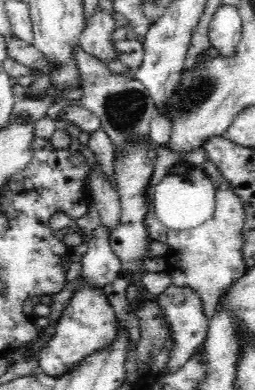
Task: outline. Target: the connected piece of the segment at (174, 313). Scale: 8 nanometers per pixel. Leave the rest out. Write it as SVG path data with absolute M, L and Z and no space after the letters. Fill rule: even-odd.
M173 284L169 285L161 294L155 296L154 299L161 305L166 320L168 320L168 326L170 326L172 339L175 341L175 347L171 350L169 360L167 360L167 365L165 365L163 370L167 374L174 374L175 371L180 370L189 361L189 358L195 352L198 352L205 342L205 337L208 333L208 320L203 312L203 301L201 301L201 297L193 289ZM177 294L183 294L184 296L181 304L175 304L173 301Z

